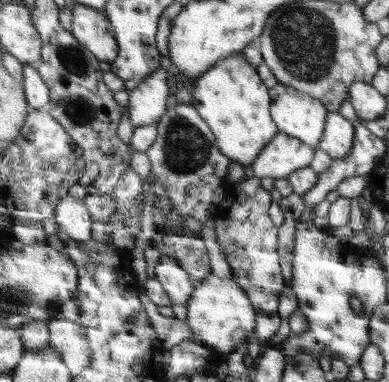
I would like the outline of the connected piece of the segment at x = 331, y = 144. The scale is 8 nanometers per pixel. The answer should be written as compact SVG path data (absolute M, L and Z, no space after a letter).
M328 112L323 139L317 145L333 160L343 159L354 143L354 124L339 112Z

